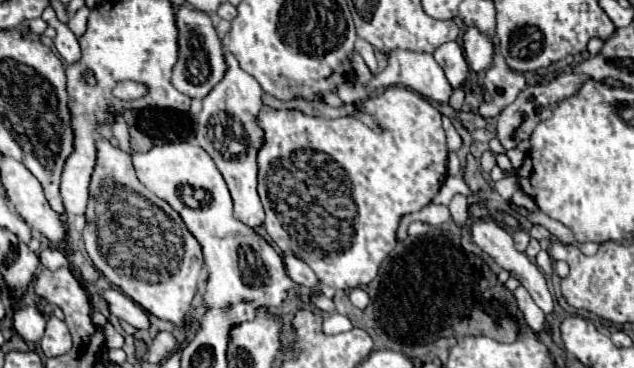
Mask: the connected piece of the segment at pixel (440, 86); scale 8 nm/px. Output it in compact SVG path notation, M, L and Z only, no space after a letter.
M396 50L388 58L388 66L372 80L374 88L388 88L388 86L404 86L426 100L448 104L454 88L444 76L444 70L436 64L432 54L410 52L410 50Z

